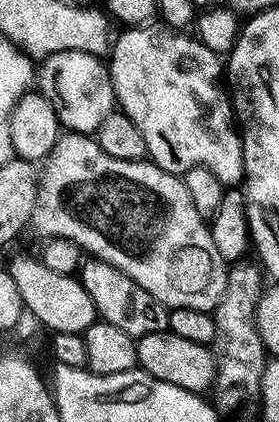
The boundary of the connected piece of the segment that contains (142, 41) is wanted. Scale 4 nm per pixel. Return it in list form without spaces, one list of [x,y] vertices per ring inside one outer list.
[[[149,23],[139,27],[128,27],[123,31],[125,33],[117,41],[115,38],[110,45],[112,86],[116,92],[117,106],[133,121],[138,127],[138,131],[142,131],[142,139],[146,139],[146,147],[148,148],[147,156],[155,165],[162,167],[162,171],[166,171],[167,173],[183,175],[187,169],[196,169],[201,165],[210,171],[214,171],[214,175],[218,175],[218,179],[225,187],[239,186],[244,179],[244,142],[238,132],[237,126],[234,124],[234,110],[229,94],[222,84],[221,54],[210,51],[210,47],[206,47],[195,36],[189,35],[184,31],[169,29],[163,23]]]

